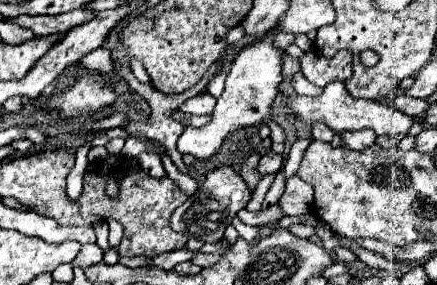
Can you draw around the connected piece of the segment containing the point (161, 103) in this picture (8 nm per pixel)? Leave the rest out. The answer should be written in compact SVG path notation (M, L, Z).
M122 66L117 69L118 74L128 83L135 92L139 92L147 102L149 102L149 106L151 106L151 114L149 114L149 120L141 120L141 122L129 122L127 124L127 128L125 128L125 132L127 132L127 136L131 136L131 134L141 134L141 136L145 136L145 138L149 138L149 140L161 140L163 144L165 144L165 148L167 148L167 154L171 156L171 160L175 162L175 166L183 172L183 174L189 174L189 168L183 164L183 158L181 158L181 154L177 152L177 150L173 150L173 146L175 146L175 142L177 142L177 138L181 136L181 132L185 130L175 118L173 118L173 114L181 108L181 104L185 102L185 100L189 100L191 96L195 96L197 92L201 92L207 84L209 84L209 80L213 78L213 72L215 72L215 66L211 66L209 70L207 70L207 74L205 74L205 78L197 84L197 86L193 86L193 88L189 88L187 92L183 92L183 94L165 94L165 92L159 92L157 88L153 88L151 84L141 84L135 76L133 76L132 71L129 66Z

